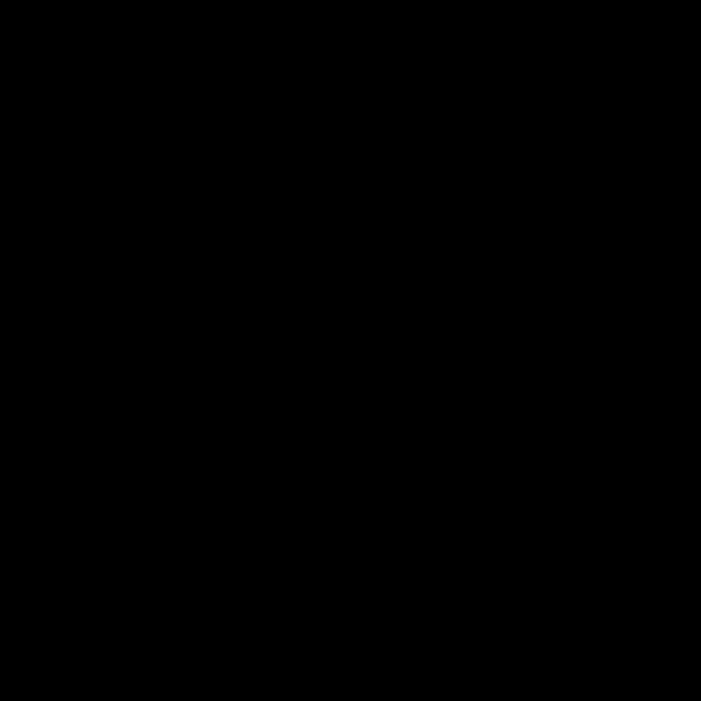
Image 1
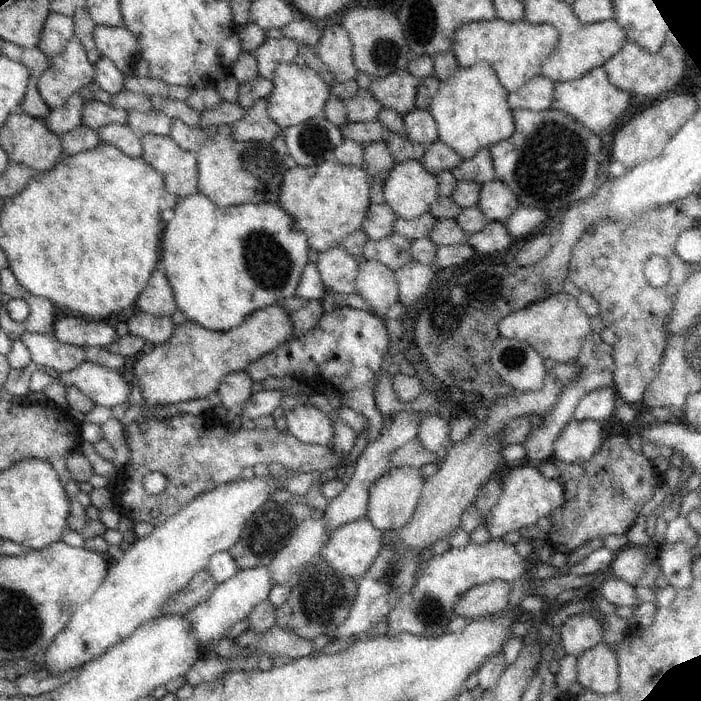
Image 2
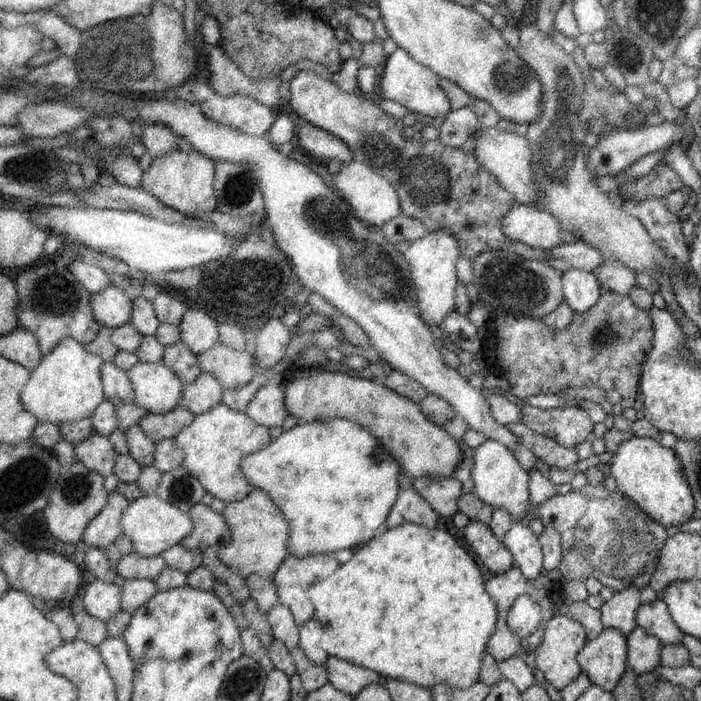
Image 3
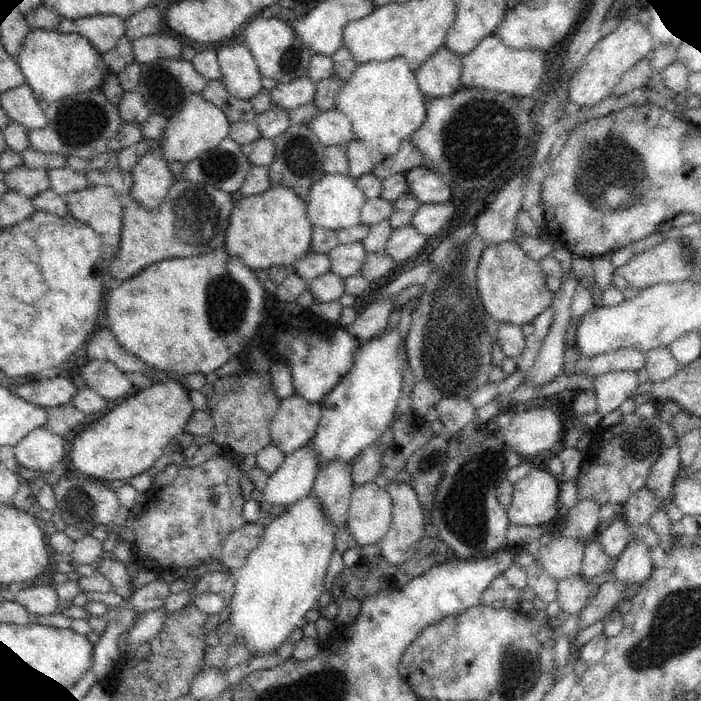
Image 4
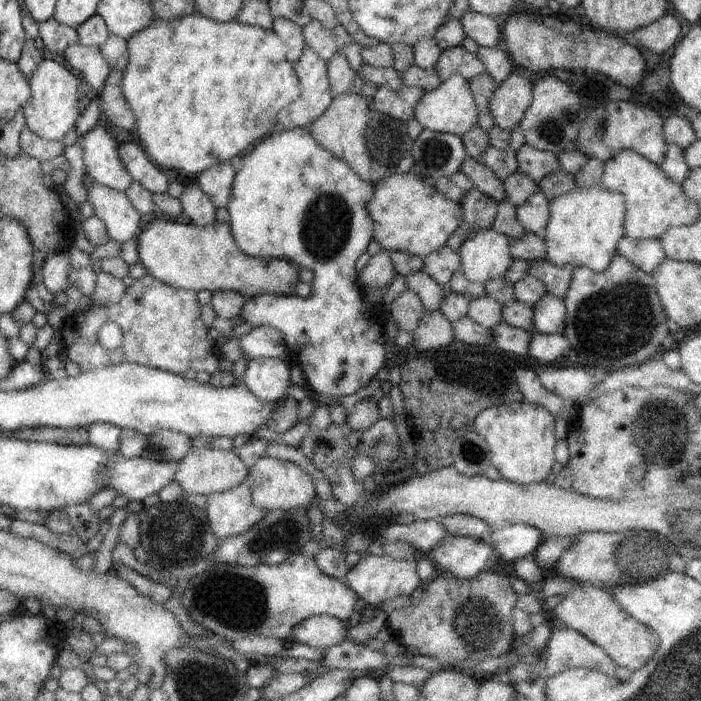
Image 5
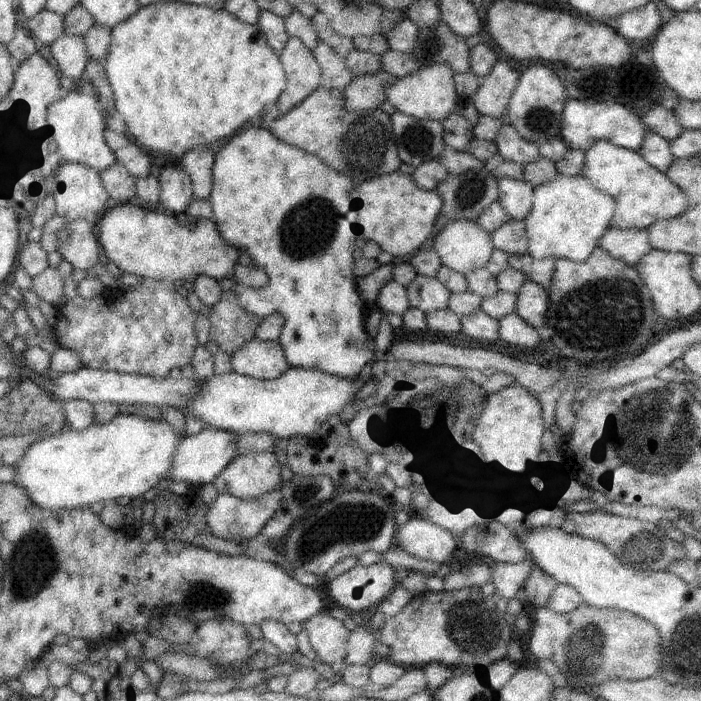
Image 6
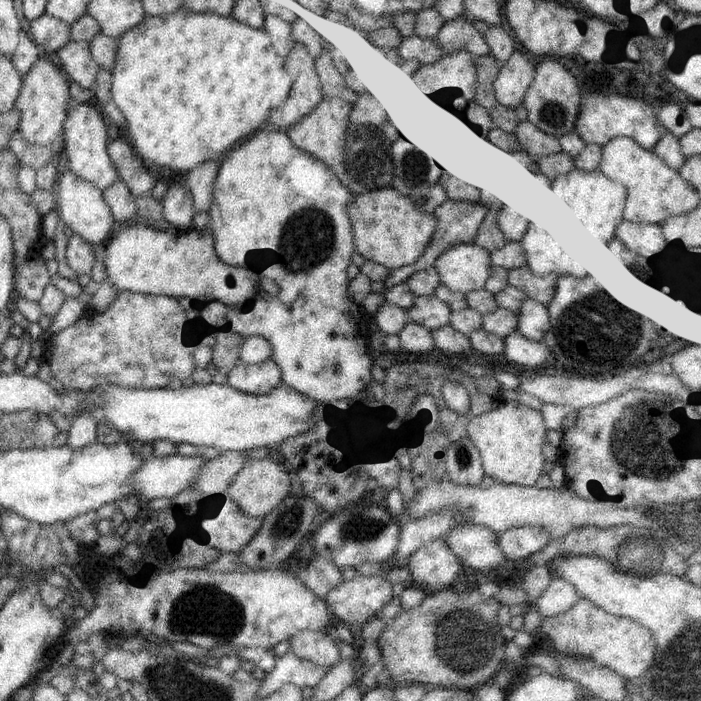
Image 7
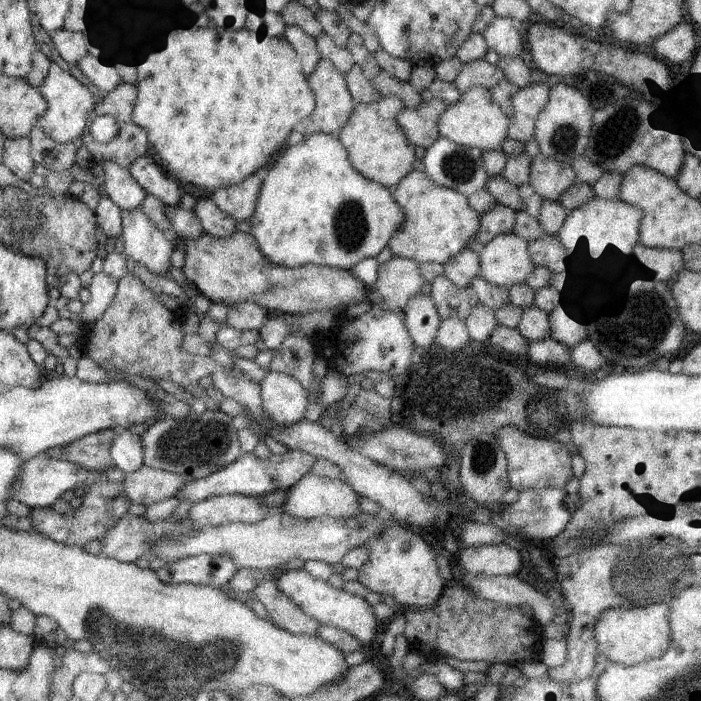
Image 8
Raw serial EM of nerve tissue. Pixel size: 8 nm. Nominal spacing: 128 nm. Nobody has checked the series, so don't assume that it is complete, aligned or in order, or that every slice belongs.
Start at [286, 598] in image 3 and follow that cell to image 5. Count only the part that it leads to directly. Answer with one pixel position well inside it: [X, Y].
[316, 95]

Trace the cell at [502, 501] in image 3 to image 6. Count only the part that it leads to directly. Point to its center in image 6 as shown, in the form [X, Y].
[79, 194]

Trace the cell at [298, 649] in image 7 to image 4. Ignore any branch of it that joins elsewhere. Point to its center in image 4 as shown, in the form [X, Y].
[561, 557]

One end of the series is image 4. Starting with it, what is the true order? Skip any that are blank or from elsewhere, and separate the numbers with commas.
4, 6, 7, 5, 2, 8, 3

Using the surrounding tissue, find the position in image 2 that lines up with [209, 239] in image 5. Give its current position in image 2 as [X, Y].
[170, 347]

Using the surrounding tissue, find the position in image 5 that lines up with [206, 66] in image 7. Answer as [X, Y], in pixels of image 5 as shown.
[208, 64]

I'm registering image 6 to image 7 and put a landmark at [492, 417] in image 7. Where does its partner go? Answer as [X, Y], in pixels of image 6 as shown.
[497, 410]

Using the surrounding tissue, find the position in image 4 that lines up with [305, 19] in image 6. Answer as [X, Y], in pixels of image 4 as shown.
[70, 168]

